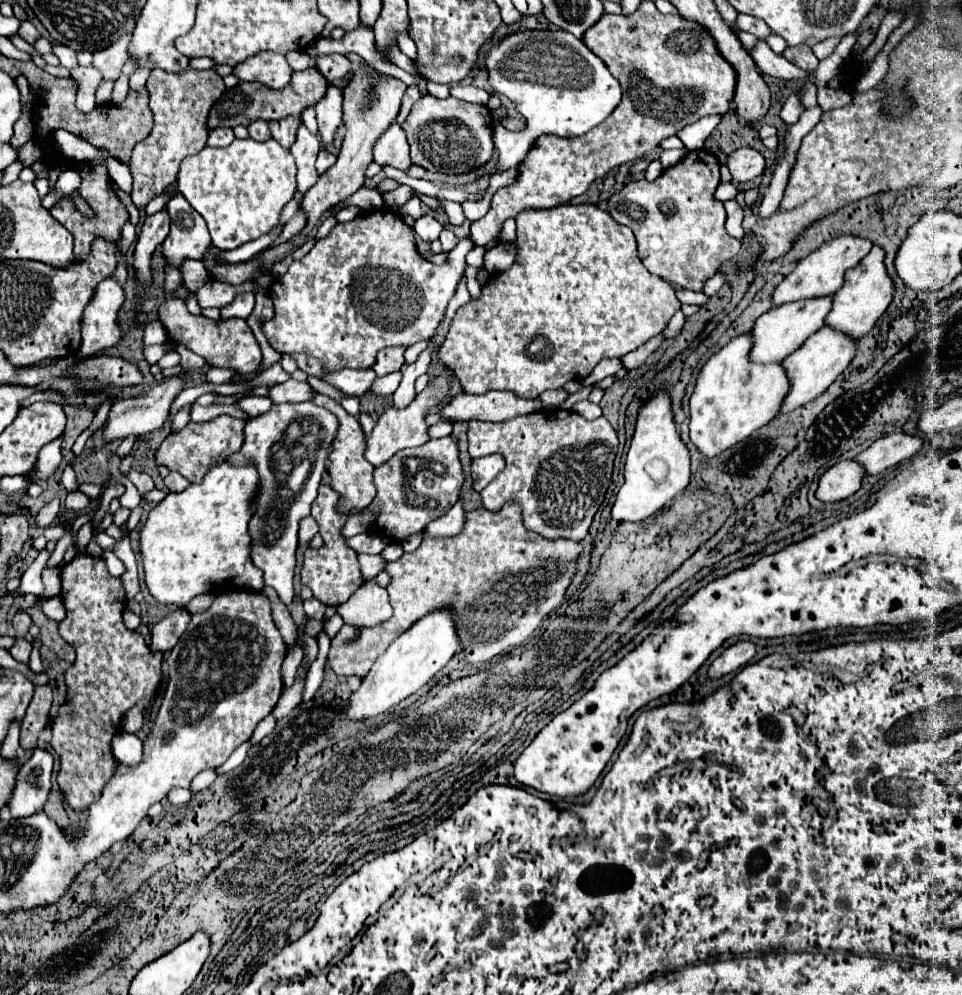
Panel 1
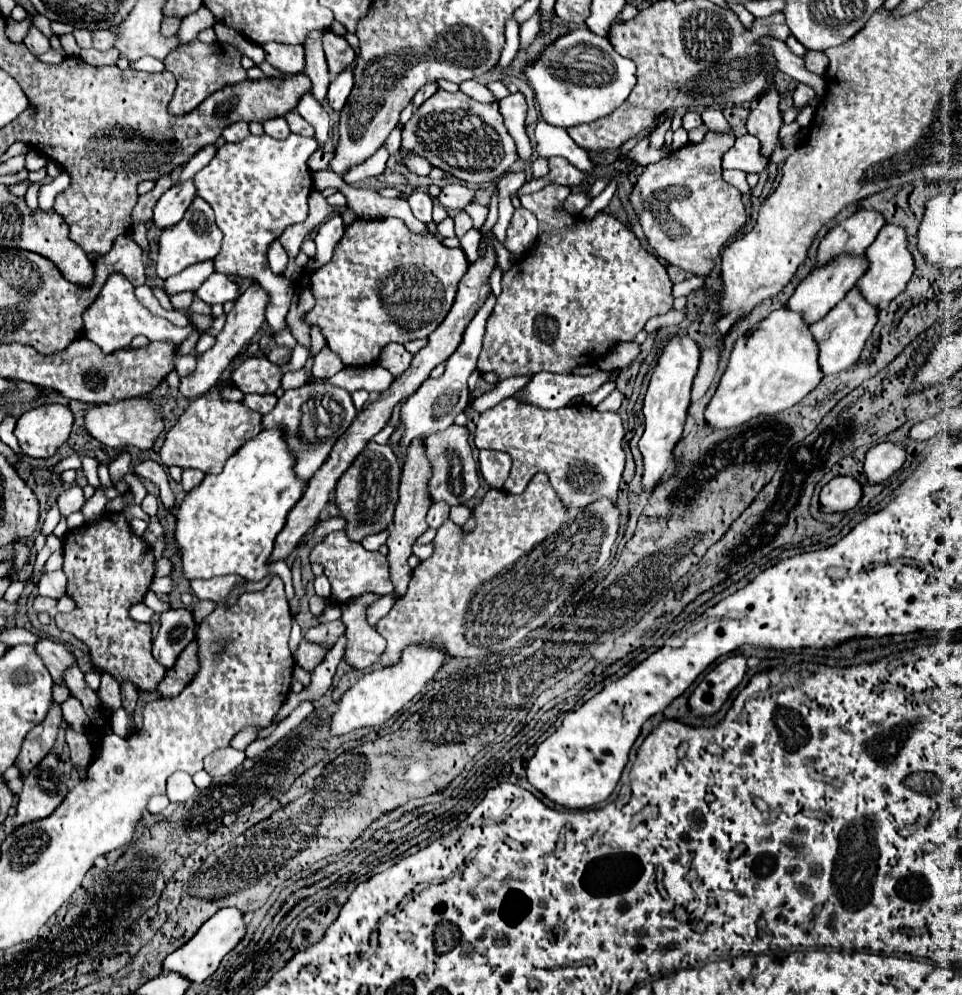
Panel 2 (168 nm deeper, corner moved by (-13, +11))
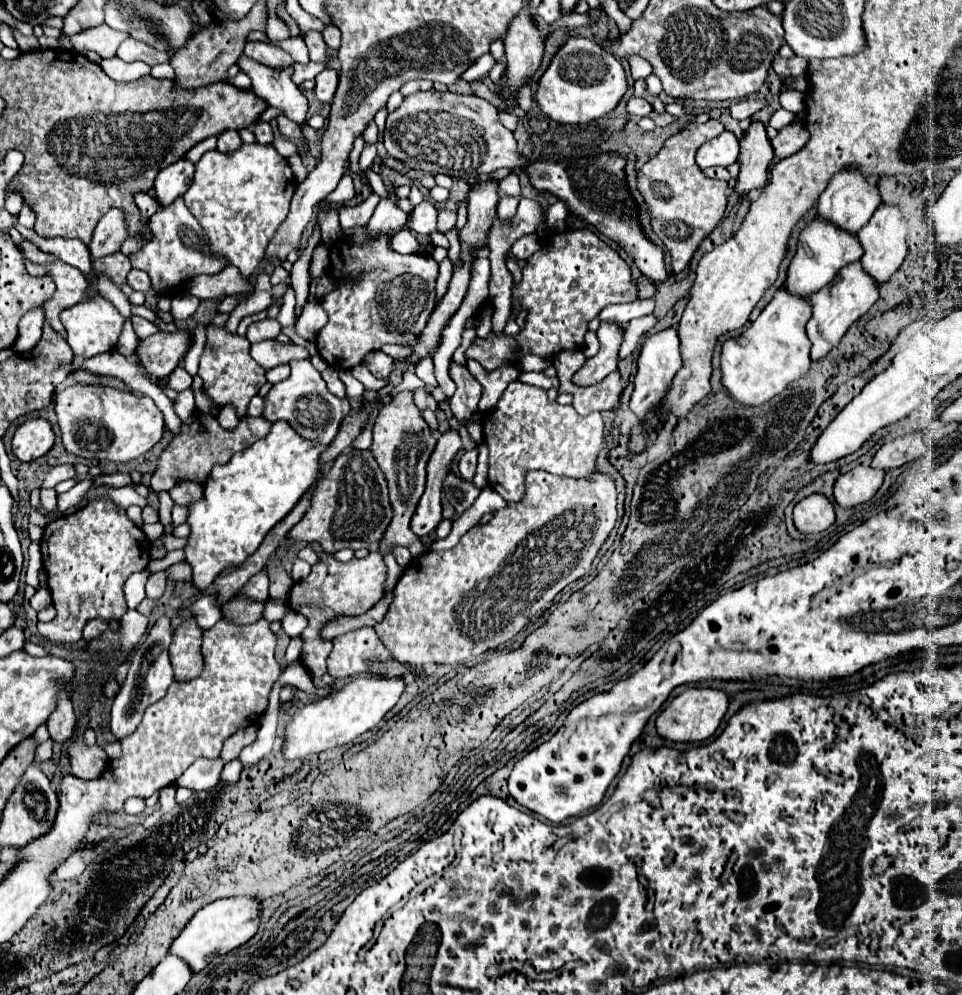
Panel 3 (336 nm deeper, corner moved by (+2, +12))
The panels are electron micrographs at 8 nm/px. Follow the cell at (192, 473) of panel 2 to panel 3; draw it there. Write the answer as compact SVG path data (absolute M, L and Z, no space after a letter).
M181 482L181 484L173 486L169 490L169 494L171 494L175 504L189 506L189 504L193 504L193 502L203 498L203 488L199 484L195 484L195 482Z

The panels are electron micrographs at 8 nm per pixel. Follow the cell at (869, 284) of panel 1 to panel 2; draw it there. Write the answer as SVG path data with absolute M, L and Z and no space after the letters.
M886 223L880 229L880 235L872 243L872 247L868 247L866 259L868 259L868 269L858 279L856 287L860 289L862 297L870 305L874 305L878 309L886 309L890 305L890 301L896 299L906 289L906 285L914 273L914 259L912 259L910 251L906 249L906 231L902 227L892 227Z

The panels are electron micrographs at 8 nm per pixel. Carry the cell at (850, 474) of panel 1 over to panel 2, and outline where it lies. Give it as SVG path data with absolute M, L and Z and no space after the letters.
M838 475L822 487L820 505L824 511L848 511L862 499L862 485L852 475Z

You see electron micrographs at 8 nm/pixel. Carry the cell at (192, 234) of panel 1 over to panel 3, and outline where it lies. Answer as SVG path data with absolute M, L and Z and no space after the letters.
M177 198L169 206L163 206L159 212L155 212L149 220L149 226L153 232L153 240L141 250L129 254L129 258L133 268L149 274L155 290L181 290L181 284L185 286L191 278L199 274L213 276L229 264L223 258L215 258L205 242L205 230L201 228L197 218L185 208L183 198Z

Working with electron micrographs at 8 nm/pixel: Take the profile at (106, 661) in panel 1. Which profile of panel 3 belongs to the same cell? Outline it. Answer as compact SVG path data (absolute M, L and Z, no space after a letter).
M103 496L93 498L75 514L49 522L41 540L41 552L57 616L49 624L39 622L39 634L47 640L81 640L87 620L95 616L107 620L123 616L127 612L123 584L133 572L147 568L151 560L149 546L147 536L127 518L125 510Z

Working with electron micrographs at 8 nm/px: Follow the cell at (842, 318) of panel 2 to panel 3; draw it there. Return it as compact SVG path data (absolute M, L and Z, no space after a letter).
M853 262L847 264L843 270L839 270L839 274L829 282L831 286L825 286L821 290L817 290L811 298L813 304L813 316L807 322L807 336L811 340L811 358L813 360L821 360L829 350L833 350L841 338L845 336L847 328L859 318L863 316L879 298L879 284L875 282L875 278L871 278L861 262Z

